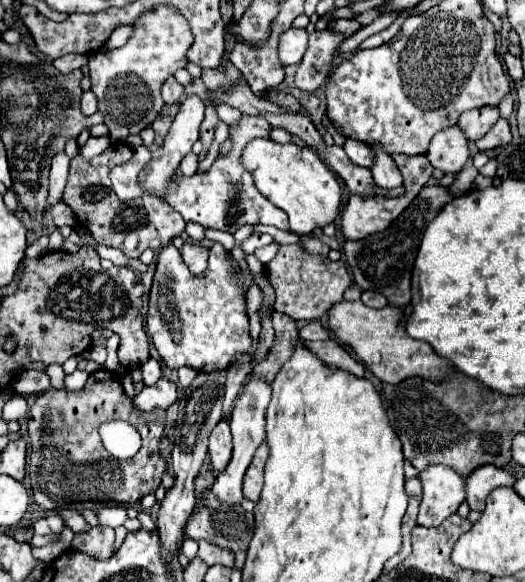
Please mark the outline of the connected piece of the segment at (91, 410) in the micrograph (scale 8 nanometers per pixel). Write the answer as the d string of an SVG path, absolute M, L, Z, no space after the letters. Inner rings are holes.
M101 369L89 375L87 385L81 391L67 393L53 389L53 417L43 421L29 421L29 435L33 439L33 455L29 457L29 479L33 499L43 511L53 511L63 505L79 501L117 501L131 505L145 495L155 493L161 485L163 473L167 473L167 461L159 453L159 441L165 429L165 411L139 411L125 395L119 377L113 371ZM123 419L131 423L141 439L141 453L131 459L115 459L101 443L99 425L105 421Z

